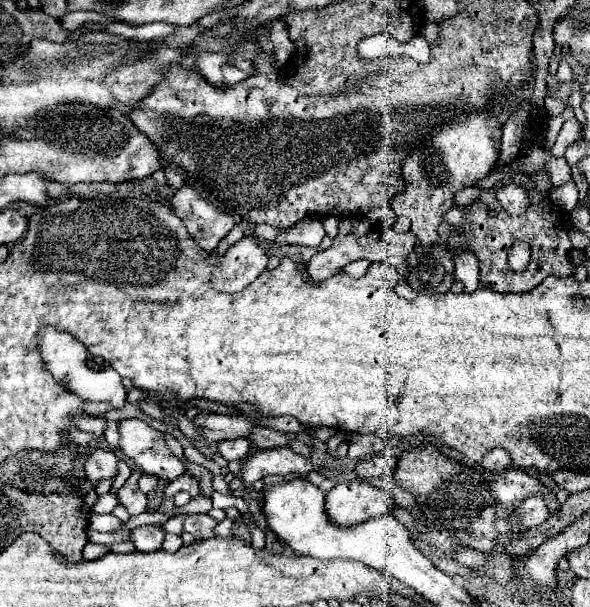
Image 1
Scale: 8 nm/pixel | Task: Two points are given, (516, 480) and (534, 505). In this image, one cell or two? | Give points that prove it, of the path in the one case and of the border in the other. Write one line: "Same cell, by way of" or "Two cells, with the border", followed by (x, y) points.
Two cells, with the border (513, 507), (514, 505), (523, 502), (523, 500), (530, 497), (530, 495), (536, 493), (543, 493), (545, 500), (547, 500), (548, 509), (552, 513)

